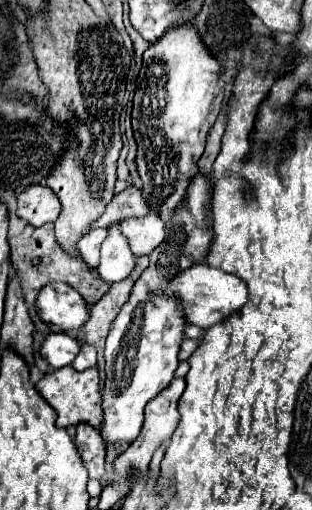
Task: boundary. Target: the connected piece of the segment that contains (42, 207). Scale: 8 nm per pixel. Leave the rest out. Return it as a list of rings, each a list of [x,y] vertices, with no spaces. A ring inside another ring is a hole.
[[[32,185],[18,195],[18,211],[16,215],[26,219],[30,225],[40,227],[44,223],[54,223],[60,215],[62,207],[58,197],[50,187]]]

